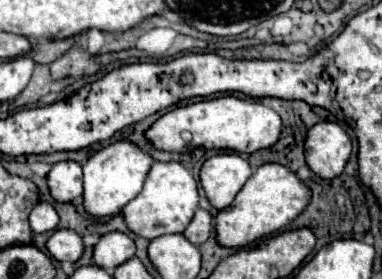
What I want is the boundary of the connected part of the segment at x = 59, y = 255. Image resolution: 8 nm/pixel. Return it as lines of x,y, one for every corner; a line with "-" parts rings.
56,230
48,240
48,252
58,260
76,262
84,252
84,242
74,230

